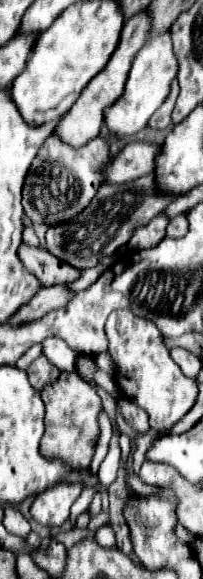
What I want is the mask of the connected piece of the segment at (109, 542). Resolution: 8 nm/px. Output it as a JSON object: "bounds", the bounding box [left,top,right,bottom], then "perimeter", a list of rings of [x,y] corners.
{"bounds":[96,526,116,548],"perimeter":[[[100,526],[96,530],[96,542],[104,548],[114,548],[116,546],[116,534],[110,526]]]}

